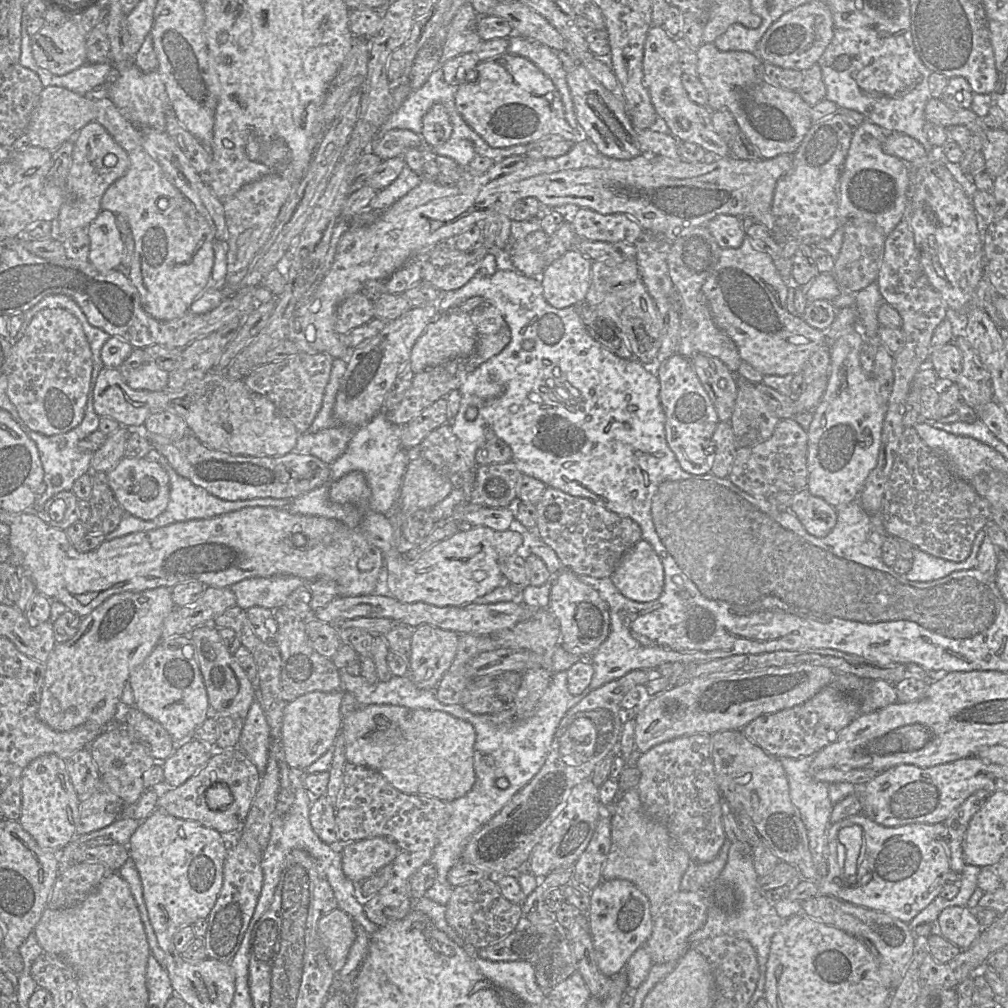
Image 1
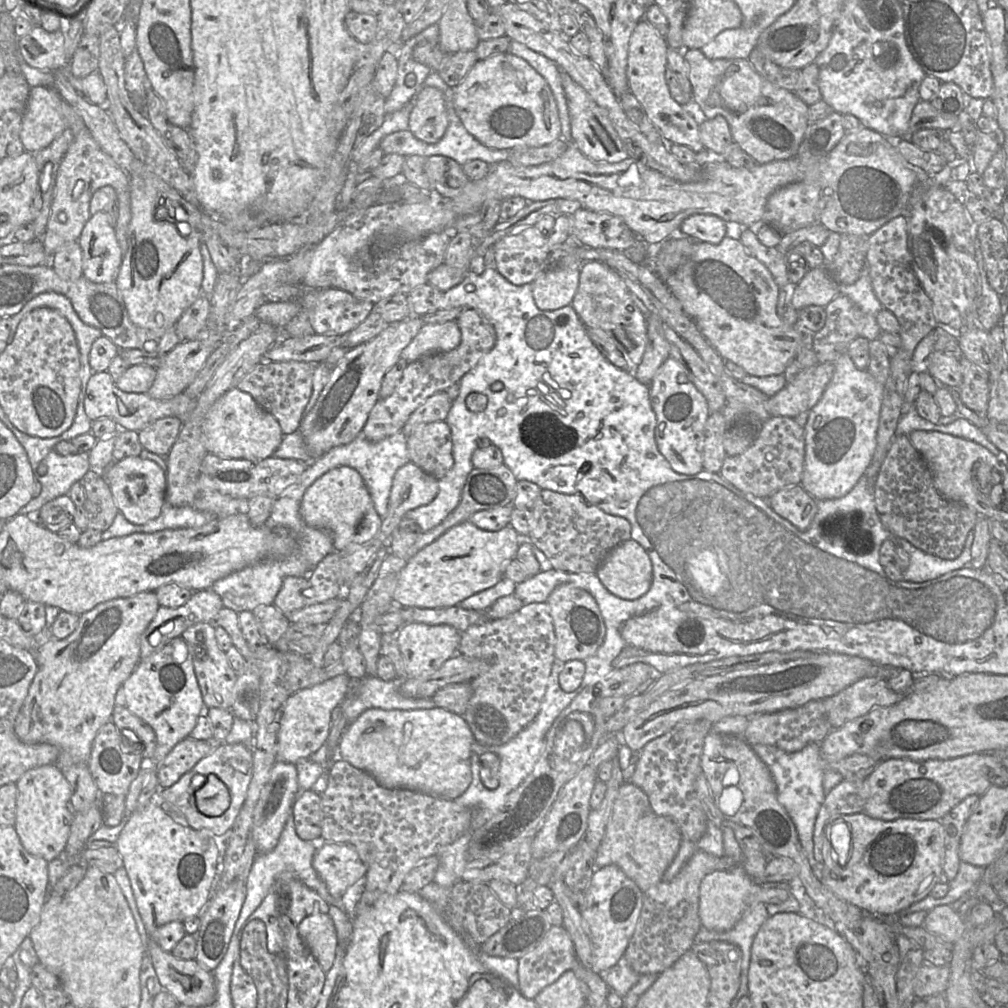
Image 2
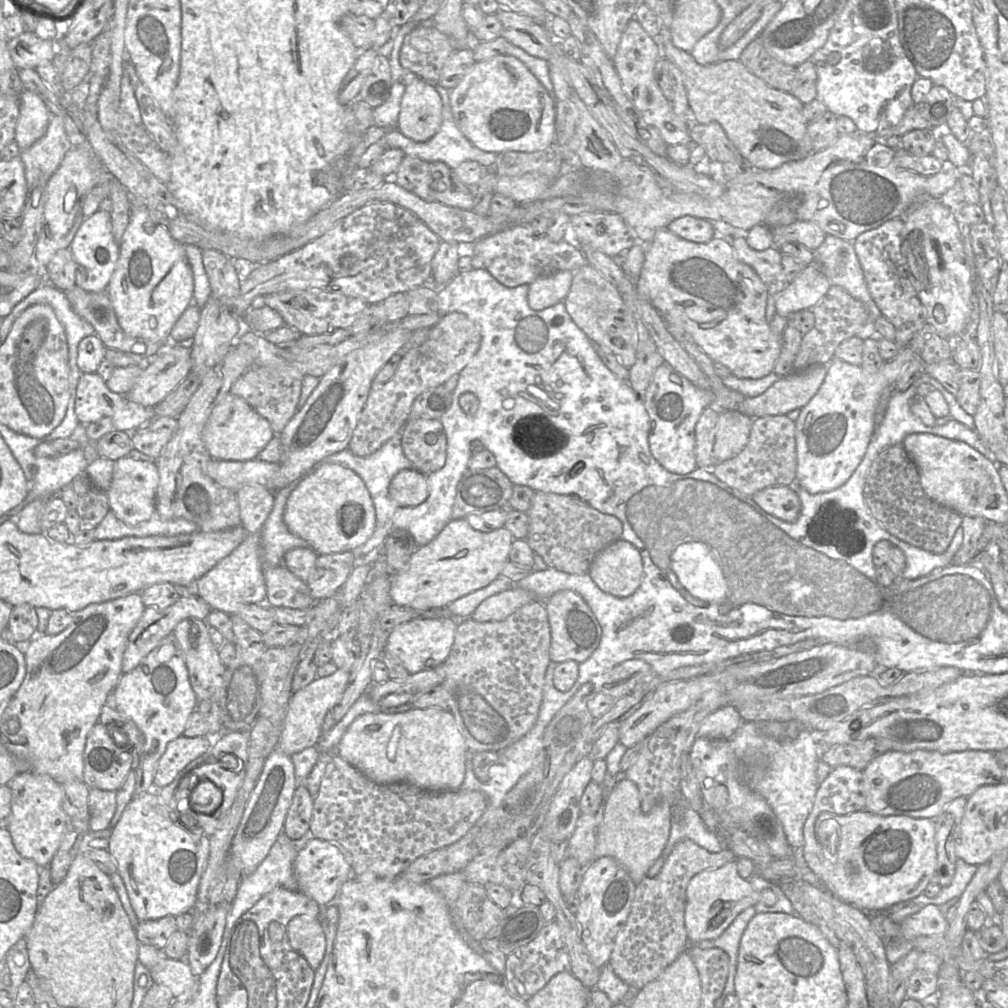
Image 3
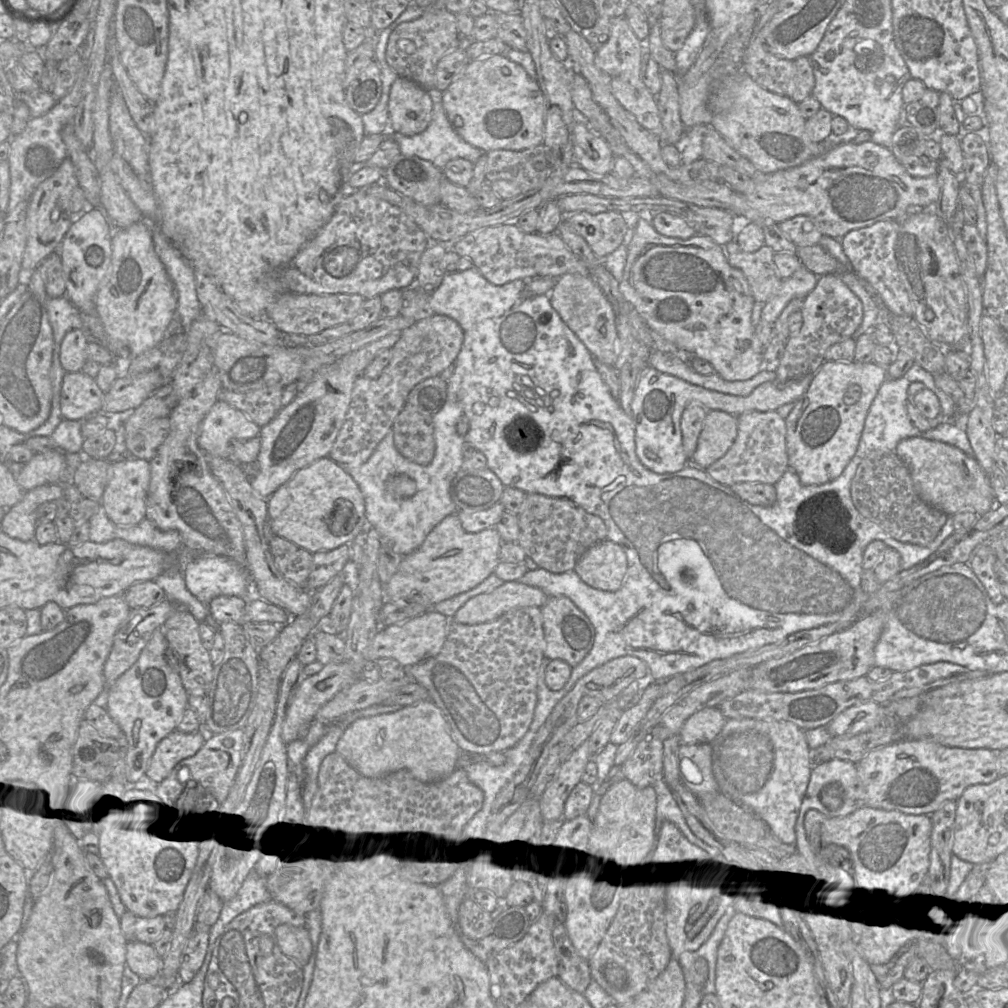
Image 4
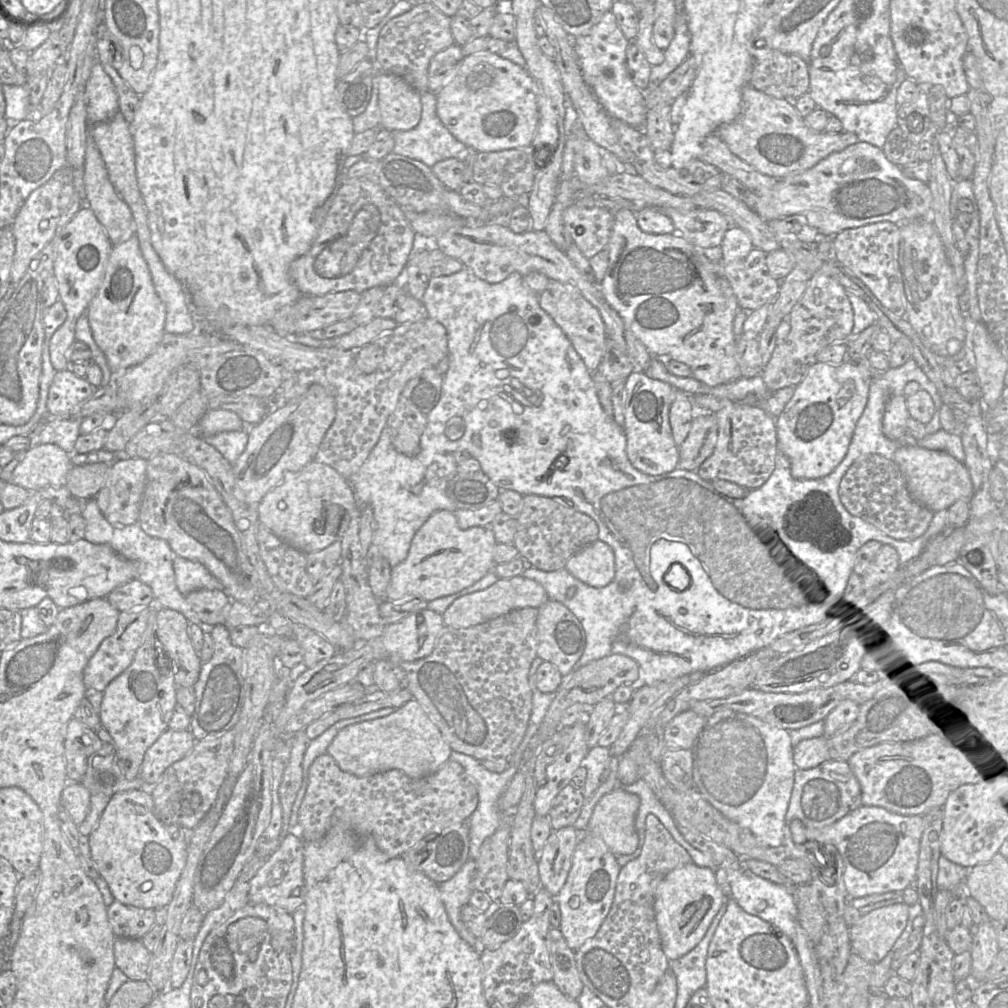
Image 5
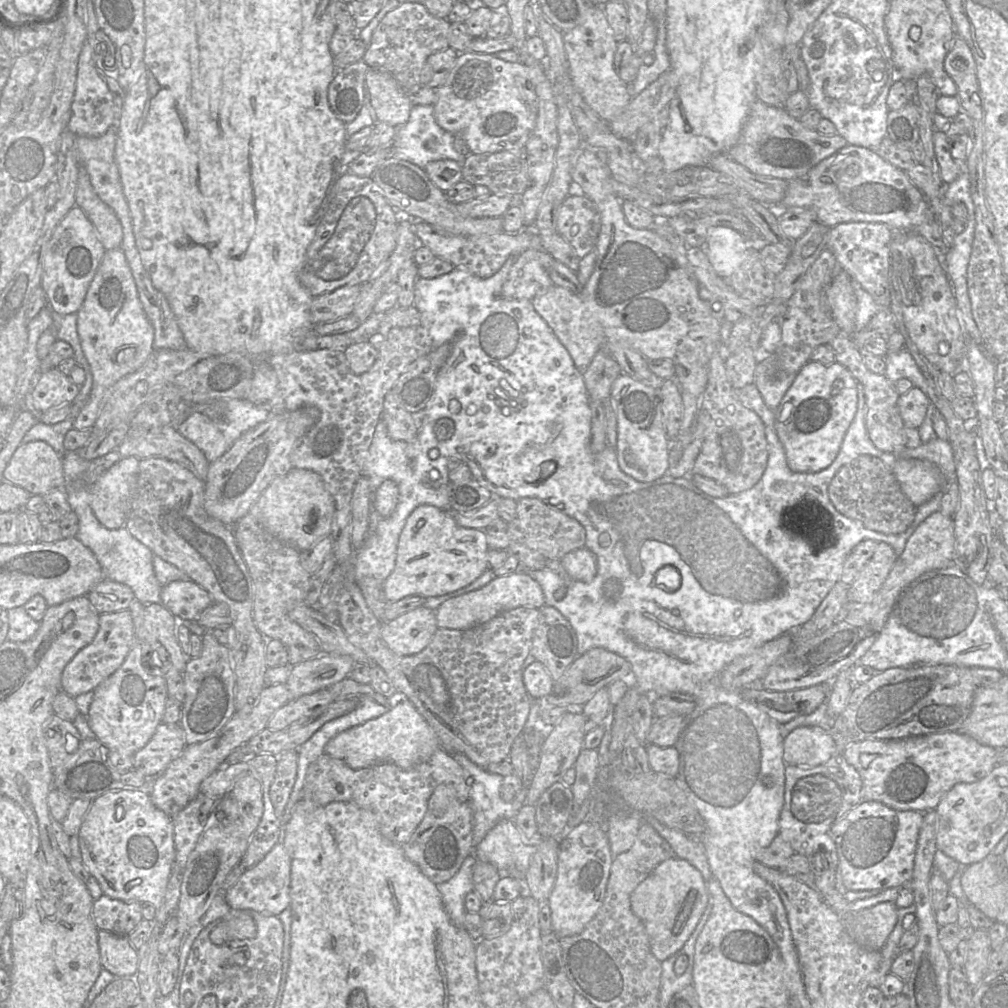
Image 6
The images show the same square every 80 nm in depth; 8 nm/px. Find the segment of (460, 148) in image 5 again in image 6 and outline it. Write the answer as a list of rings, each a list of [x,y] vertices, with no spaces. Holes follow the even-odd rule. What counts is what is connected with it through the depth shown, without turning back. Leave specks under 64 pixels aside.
[[[415,105],[412,107],[408,121],[397,128],[392,142],[392,157],[408,161],[420,168],[425,168],[428,163],[450,159],[462,163],[467,155],[457,152],[453,146],[454,135],[441,128],[435,119],[434,105]],[[435,141],[435,148],[426,148],[426,142]]]

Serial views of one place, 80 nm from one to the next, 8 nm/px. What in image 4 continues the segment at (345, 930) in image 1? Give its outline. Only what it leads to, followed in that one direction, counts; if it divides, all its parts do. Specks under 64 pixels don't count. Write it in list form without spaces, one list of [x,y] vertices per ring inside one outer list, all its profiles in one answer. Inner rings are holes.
[[[280,925],[276,930],[276,937],[282,952],[298,965],[303,966],[313,958],[315,945],[305,925]]]

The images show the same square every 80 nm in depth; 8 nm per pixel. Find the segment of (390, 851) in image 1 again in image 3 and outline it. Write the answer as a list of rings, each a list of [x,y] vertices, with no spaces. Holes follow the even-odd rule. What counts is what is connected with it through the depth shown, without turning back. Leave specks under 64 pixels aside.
[[[309,837],[299,847],[294,861],[294,875],[298,891],[322,907],[335,900],[342,884],[353,877],[353,872],[343,851],[336,844]]]

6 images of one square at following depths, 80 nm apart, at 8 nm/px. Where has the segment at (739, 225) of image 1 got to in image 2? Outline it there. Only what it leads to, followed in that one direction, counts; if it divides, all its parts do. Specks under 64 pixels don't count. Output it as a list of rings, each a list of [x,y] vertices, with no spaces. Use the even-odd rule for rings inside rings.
[[[696,214],[682,222],[679,232],[693,240],[718,244],[728,235],[729,226],[715,215]]]

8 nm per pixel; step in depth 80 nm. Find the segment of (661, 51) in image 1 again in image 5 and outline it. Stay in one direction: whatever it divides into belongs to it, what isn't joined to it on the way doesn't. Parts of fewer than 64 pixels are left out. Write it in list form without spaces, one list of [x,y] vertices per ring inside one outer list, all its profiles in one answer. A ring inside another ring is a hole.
[[[611,11],[603,14],[601,20],[584,36],[573,38],[573,47],[578,59],[584,82],[606,111],[615,119],[636,127],[645,127],[648,109],[645,104],[645,92],[632,81],[626,62],[628,40]]]

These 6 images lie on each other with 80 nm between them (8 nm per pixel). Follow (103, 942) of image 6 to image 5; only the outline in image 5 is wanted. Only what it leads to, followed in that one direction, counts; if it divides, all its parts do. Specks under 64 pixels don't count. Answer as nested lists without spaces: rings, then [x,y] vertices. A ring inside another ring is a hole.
[[[116,937],[114,942],[115,967],[129,980],[148,980],[151,952],[140,939]]]

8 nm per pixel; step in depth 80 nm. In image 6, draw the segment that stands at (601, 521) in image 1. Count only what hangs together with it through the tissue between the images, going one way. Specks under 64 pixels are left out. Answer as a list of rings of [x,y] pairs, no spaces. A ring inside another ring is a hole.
[[[524,497],[517,500],[516,515],[508,523],[508,552],[520,563],[520,569],[543,570],[546,562],[561,560],[569,552],[585,546],[584,527],[574,518],[538,498]]]

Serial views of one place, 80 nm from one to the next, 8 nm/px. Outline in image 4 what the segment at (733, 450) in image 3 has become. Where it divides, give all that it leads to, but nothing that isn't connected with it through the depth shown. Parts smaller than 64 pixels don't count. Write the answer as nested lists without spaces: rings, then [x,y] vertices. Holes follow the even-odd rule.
[[[709,411],[705,417],[697,447],[689,464],[707,469],[722,458],[738,434],[738,416],[722,411]]]

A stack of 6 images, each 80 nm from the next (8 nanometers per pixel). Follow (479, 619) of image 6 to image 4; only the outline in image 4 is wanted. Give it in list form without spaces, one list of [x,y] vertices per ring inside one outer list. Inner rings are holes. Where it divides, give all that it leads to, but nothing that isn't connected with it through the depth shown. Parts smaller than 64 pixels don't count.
[[[507,581],[489,593],[469,599],[455,613],[451,621],[467,625],[487,623],[515,608],[541,608],[548,598],[539,588],[520,581]]]

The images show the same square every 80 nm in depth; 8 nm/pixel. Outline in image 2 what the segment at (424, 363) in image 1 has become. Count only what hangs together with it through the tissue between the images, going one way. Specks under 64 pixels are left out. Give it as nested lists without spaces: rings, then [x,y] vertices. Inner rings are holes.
[[[455,320],[426,324],[401,352],[408,364],[422,357],[455,349],[461,342],[461,331]]]

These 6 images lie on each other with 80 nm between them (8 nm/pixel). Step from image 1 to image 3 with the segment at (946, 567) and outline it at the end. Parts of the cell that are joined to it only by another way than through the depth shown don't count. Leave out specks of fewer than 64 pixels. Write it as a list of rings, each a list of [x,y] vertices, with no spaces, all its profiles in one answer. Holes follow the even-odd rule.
[[[891,535],[891,540],[888,541],[905,554],[906,567],[901,573],[902,579],[915,580],[929,575],[937,568],[949,566],[953,562],[954,555],[946,551],[941,554],[932,553],[912,546],[894,535]]]

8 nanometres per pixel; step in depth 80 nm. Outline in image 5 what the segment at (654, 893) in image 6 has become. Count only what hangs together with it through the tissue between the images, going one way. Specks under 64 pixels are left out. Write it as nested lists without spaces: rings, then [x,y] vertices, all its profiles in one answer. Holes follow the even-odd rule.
[[[689,863],[670,871],[658,884],[654,897],[655,918],[666,957],[675,960],[695,948],[725,902],[726,895],[717,884],[714,870]]]

